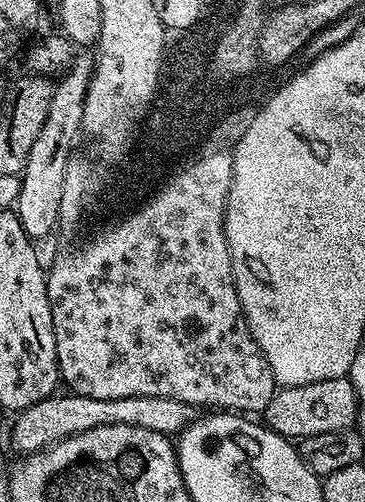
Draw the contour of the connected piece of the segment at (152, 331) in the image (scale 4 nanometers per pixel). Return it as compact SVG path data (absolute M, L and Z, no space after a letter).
M205 157L201 165L193 165L189 173L181 173L149 209L141 209L137 217L129 217L125 225L117 225L117 229L105 229L105 233L97 233L97 237L89 237L89 245L85 241L77 241L77 209L81 204L81 181L73 177L73 173L65 176L63 199L59 203L57 224L61 237L65 242L61 250L53 257L53 266L48 266L45 286L51 307L51 323L55 331L55 351L57 352L57 371L62 382L70 385L72 392L79 397L91 399L127 399L131 395L147 395L163 399L179 399L183 403L191 403L194 407L213 405L217 411L236 411L242 415L260 414L271 403L279 386L273 378L271 367L255 339L251 335L249 325L245 321L245 312L241 310L239 295L233 278L233 264L225 238L225 204L229 198L229 188L233 178L233 157Z

